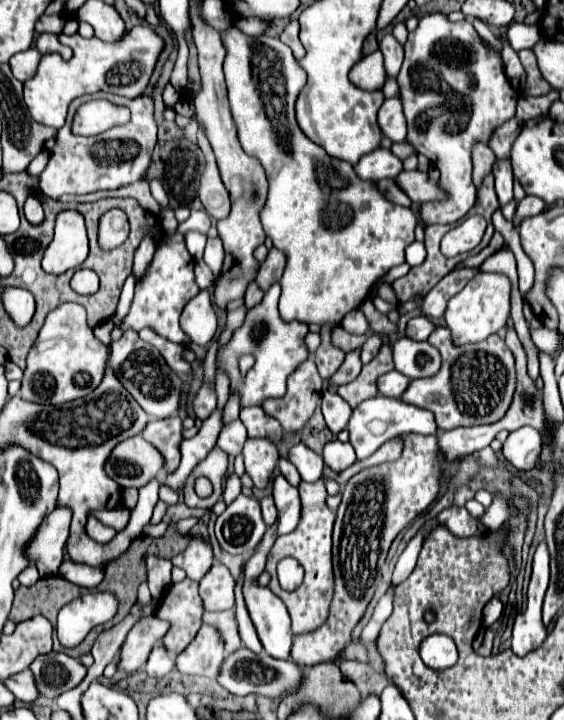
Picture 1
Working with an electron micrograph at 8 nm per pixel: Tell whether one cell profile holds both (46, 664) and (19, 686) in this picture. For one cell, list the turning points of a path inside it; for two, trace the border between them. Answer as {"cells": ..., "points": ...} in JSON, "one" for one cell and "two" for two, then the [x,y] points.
{"cells":"two","points":[[29,669],[33,672],[33,675],[35,676],[37,687],[40,689],[41,699]]}

